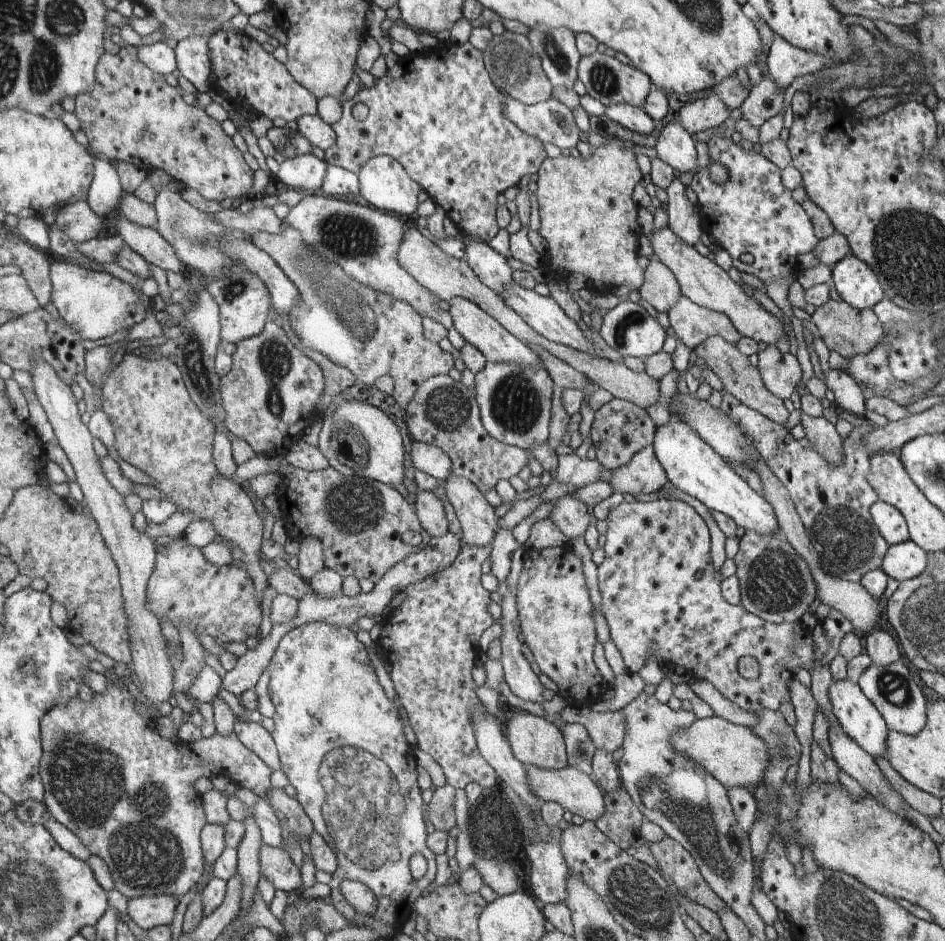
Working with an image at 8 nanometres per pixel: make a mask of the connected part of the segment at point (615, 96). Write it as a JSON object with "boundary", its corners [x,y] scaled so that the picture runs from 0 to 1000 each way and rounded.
{"boundary":[[[634,54],[615,64],[615,70],[612,71],[612,83],[618,88],[621,100],[640,114],[656,109],[679,114],[684,103],[688,100],[690,86],[688,81],[677,73],[662,69],[651,61]]]}

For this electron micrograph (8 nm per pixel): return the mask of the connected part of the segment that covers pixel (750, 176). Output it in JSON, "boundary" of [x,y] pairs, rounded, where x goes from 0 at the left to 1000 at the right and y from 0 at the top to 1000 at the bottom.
{"boundary":[[[754,143],[748,155],[750,170],[764,174],[770,181],[770,191],[759,194],[751,189],[749,177],[745,177],[737,182],[729,197],[739,209],[739,226],[743,230],[747,245],[756,251],[763,265],[770,268],[775,273],[776,283],[781,288],[798,291],[811,302],[821,301],[824,298],[833,298],[837,301],[839,294],[843,293],[844,272],[861,267],[866,261],[867,253],[862,250],[857,231],[849,218],[838,211],[837,202],[829,196],[826,179],[805,162],[787,159],[767,143]]]}

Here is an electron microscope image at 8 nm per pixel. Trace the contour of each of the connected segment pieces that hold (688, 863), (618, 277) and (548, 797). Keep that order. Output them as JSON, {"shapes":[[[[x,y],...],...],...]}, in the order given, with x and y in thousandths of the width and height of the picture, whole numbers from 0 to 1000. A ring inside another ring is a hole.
{"shapes":[[[[704,887],[704,889],[692,900],[690,906],[701,923],[701,930],[711,934],[712,938],[723,952],[729,953],[733,957],[737,957],[740,963],[750,965],[758,971],[761,967],[770,966],[769,961],[751,944],[751,940],[745,935],[739,919],[732,909],[719,896],[715,895],[711,889]]],[[[643,145],[642,152],[639,152],[633,157],[625,157],[625,162],[626,164],[623,168],[617,168],[615,166],[608,168],[601,163],[596,163],[587,168],[578,167],[577,172],[572,174],[568,191],[569,201],[566,204],[570,215],[572,240],[566,245],[569,247],[571,252],[576,253],[578,262],[569,285],[574,288],[574,291],[580,300],[593,300],[598,298],[602,291],[615,291],[621,295],[623,304],[629,307],[630,310],[642,312],[655,304],[665,304],[668,309],[676,308],[683,300],[681,287],[679,287],[677,281],[675,281],[675,249],[677,249],[677,240],[675,240],[675,236],[673,236],[673,230],[676,230],[676,225],[675,221],[673,221],[673,217],[669,215],[669,202],[671,202],[671,198],[677,193],[679,185],[677,185],[677,181],[675,181],[675,176],[673,176],[671,152],[656,148],[655,146]]],[[[557,814],[557,816],[559,817],[560,836],[571,852],[586,851],[594,854],[598,861],[603,861],[605,865],[616,867],[620,872],[630,874],[640,862],[639,843],[626,824],[605,814],[596,817],[575,817],[564,814]]]]}

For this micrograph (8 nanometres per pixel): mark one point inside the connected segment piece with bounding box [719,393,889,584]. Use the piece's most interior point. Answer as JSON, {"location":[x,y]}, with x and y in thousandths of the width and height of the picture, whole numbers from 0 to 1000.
{"location":[881,532]}

